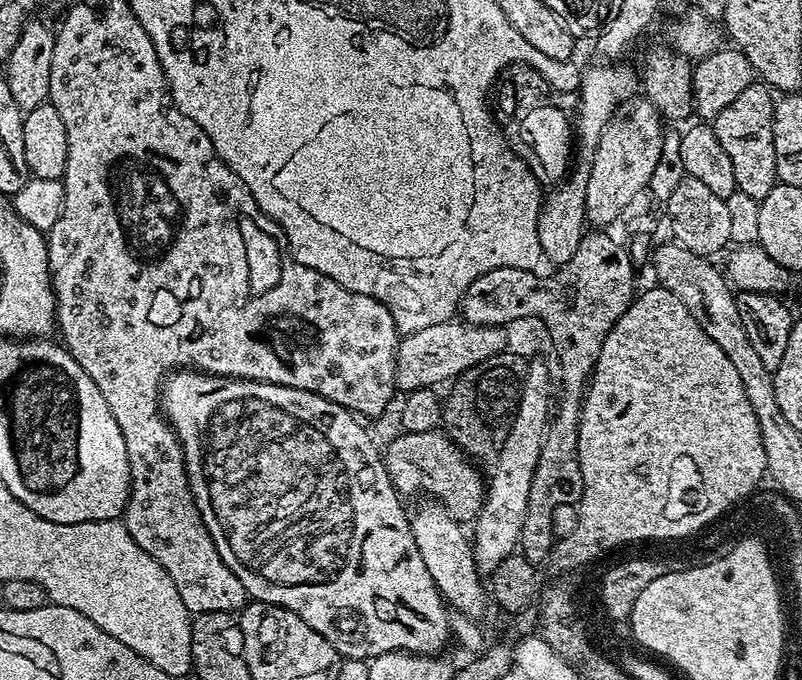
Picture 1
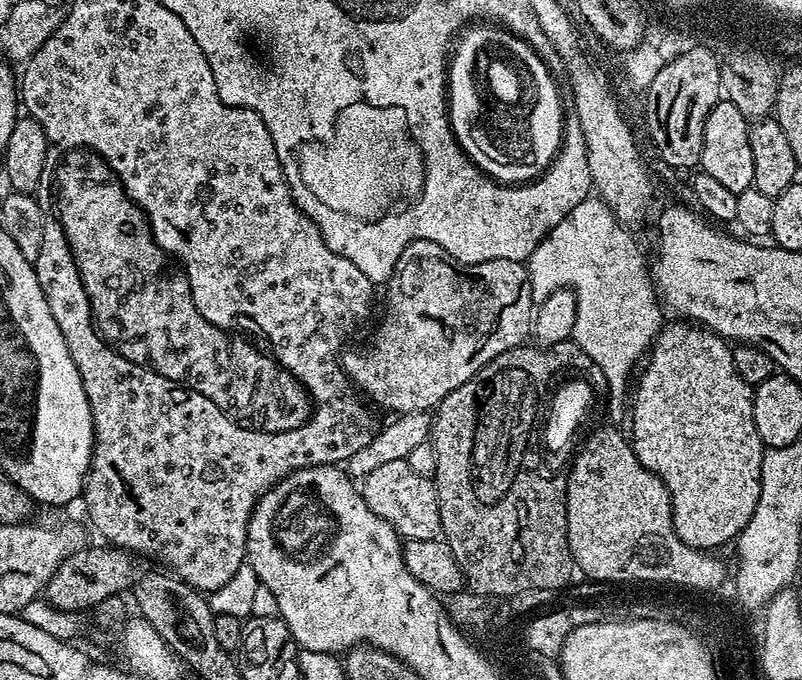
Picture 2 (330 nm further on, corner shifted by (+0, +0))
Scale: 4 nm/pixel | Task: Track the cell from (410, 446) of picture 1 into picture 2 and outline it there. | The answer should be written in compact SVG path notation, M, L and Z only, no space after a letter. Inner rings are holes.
M407 460L386 462L378 466L378 470L370 470L370 474L362 480L362 495L366 506L370 506L374 514L378 514L387 524L391 524L397 536L405 541L434 540L441 535L436 485L429 477L414 474Z

